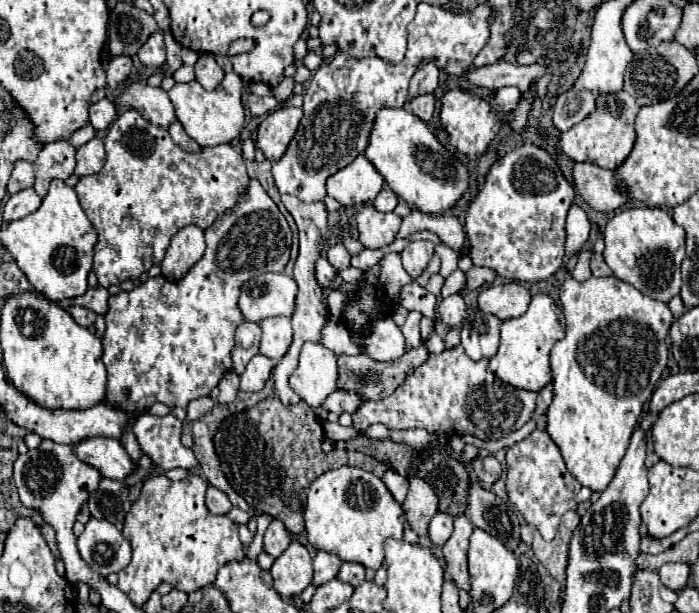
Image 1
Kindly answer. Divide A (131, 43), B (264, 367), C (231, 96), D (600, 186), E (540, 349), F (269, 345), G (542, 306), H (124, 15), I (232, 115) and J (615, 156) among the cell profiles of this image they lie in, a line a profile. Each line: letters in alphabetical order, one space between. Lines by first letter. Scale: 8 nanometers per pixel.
A H
B
C I
D
E G
F
J

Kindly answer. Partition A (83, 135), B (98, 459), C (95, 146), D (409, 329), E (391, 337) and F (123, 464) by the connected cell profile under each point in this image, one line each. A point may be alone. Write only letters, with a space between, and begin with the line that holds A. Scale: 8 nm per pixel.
A
B F
C
D
E

